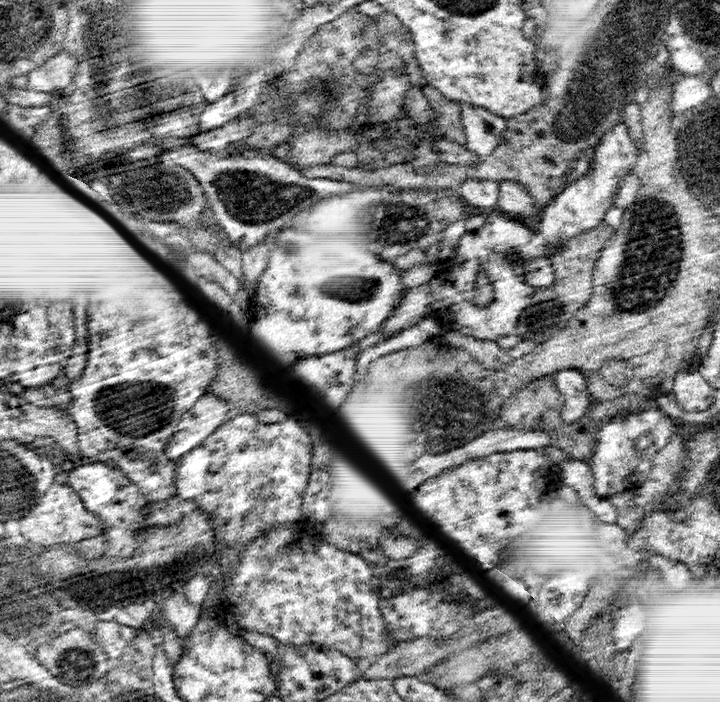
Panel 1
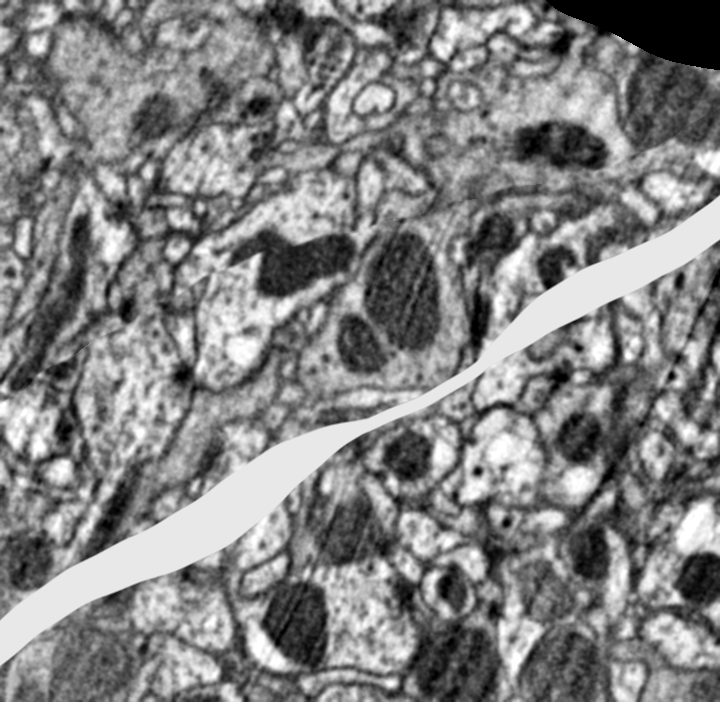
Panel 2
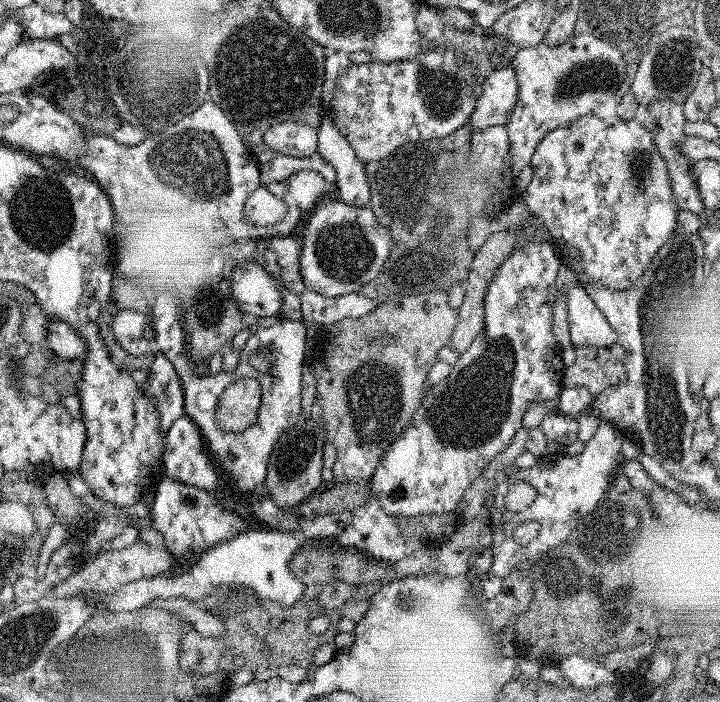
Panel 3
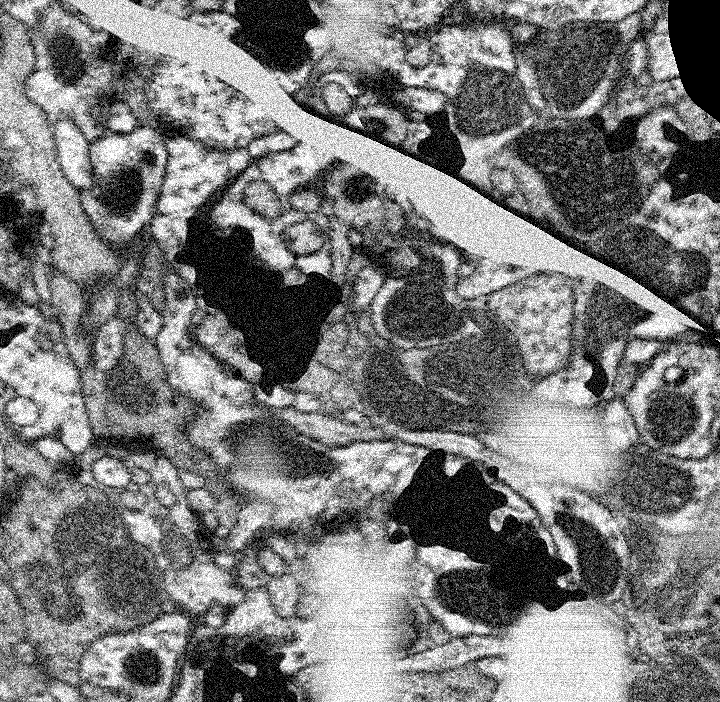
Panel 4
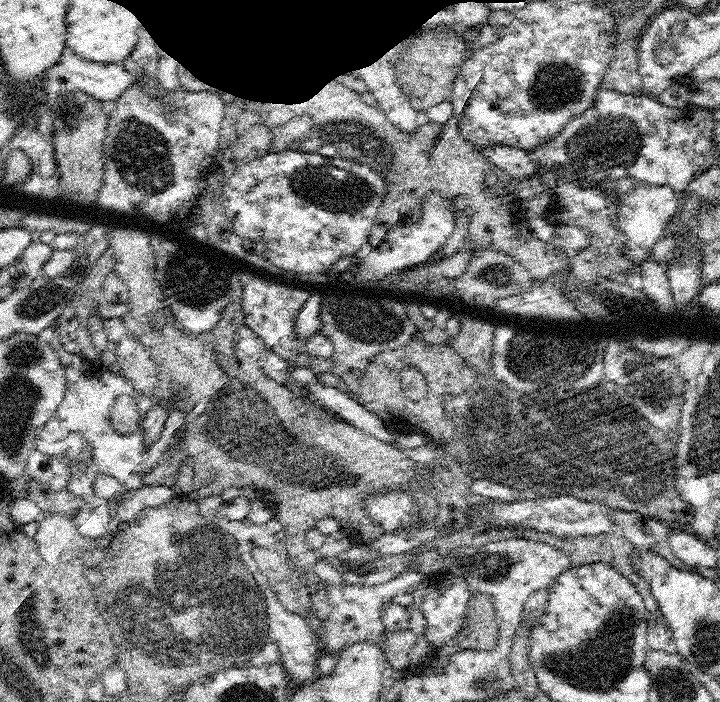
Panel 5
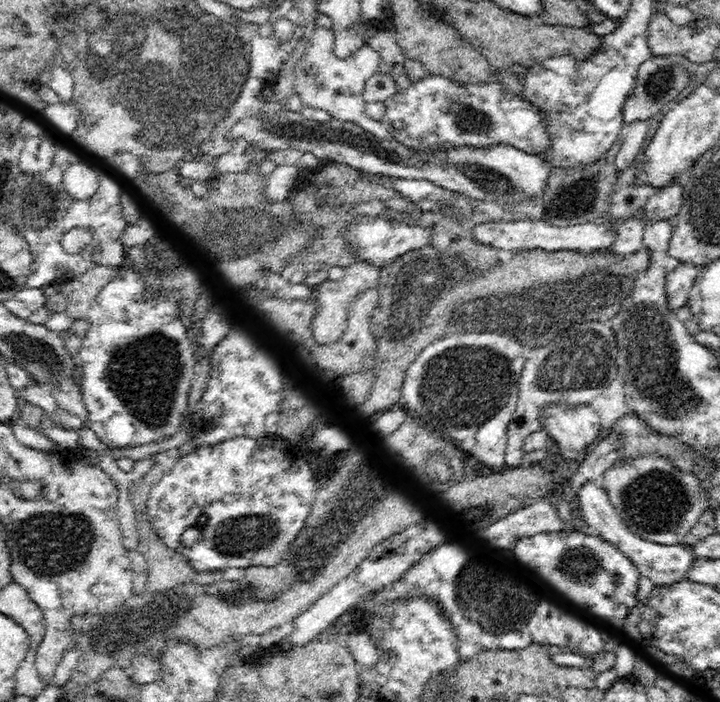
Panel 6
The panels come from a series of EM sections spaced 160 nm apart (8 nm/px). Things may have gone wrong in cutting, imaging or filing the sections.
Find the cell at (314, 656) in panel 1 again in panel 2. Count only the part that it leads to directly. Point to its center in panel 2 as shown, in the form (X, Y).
(6, 347)

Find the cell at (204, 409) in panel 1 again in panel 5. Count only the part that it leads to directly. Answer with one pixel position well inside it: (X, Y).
(692, 550)

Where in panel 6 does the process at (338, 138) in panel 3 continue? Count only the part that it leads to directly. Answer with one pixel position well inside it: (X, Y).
(577, 429)

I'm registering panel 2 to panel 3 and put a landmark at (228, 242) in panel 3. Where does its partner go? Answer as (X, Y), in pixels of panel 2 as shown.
(523, 503)

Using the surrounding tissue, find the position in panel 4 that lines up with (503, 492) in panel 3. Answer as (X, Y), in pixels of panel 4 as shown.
(167, 479)

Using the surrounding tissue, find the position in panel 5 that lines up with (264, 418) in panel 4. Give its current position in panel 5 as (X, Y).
(371, 458)

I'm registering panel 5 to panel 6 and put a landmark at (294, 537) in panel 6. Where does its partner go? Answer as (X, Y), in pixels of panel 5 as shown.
(369, 193)

